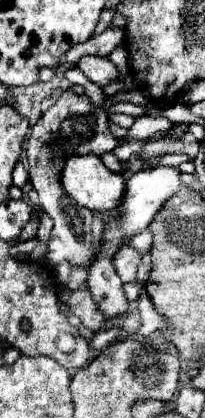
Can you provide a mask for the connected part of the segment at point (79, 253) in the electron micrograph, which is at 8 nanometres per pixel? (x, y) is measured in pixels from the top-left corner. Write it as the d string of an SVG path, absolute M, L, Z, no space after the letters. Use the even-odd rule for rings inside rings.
M136 87L128 93L110 95L110 97L106 97L106 101L102 105L94 105L86 95L76 95L72 91L64 91L62 97L48 111L44 111L42 117L36 121L36 125L30 129L28 145L26 145L30 183L40 197L42 209L54 219L54 229L52 229L52 237L48 243L48 255L46 255L48 261L68 261L72 267L90 269L96 259L92 253L92 227L90 227L92 211L88 211L84 205L78 205L74 199L64 195L64 191L60 187L60 171L62 171L68 155L76 155L76 153L86 155L86 153L94 153L94 149L112 151L116 145L129 139L147 141L156 133L169 130L173 125L167 118L153 118L145 115L135 120L124 139L112 137L112 133L108 133L106 109L110 103L122 103L122 101L148 105L148 97L144 95L144 91L140 91L140 87Z

